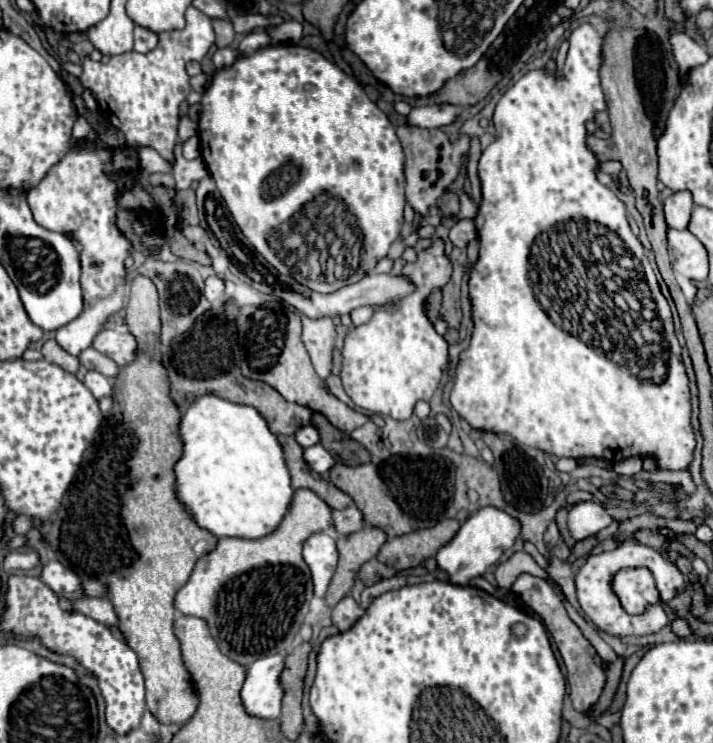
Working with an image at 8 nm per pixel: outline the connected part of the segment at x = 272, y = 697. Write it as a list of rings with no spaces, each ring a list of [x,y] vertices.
[[[266,656],[264,660],[256,660],[246,670],[246,680],[240,690],[242,706],[246,714],[262,720],[278,720],[280,718],[280,700],[284,696],[284,690],[280,686],[280,672],[284,670],[284,656]]]

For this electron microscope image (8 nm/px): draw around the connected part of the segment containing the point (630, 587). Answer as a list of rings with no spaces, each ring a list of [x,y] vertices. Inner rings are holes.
[[[624,568],[612,576],[612,592],[618,596],[622,608],[628,614],[644,614],[648,606],[660,604],[668,610],[668,604],[660,600],[656,580],[648,568]]]

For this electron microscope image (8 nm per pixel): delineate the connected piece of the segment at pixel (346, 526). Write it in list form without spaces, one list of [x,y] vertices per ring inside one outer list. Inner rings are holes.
[[[348,506],[344,510],[332,510],[332,530],[336,534],[352,534],[364,526],[364,518],[356,506]]]

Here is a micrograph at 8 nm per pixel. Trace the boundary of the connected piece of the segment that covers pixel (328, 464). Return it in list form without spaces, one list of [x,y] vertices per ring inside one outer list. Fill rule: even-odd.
[[[314,444],[314,446],[310,446],[310,448],[304,448],[304,460],[306,460],[306,464],[308,464],[314,472],[318,472],[320,476],[326,476],[328,470],[332,468],[332,464],[334,464],[332,456],[324,450],[322,444]]]

